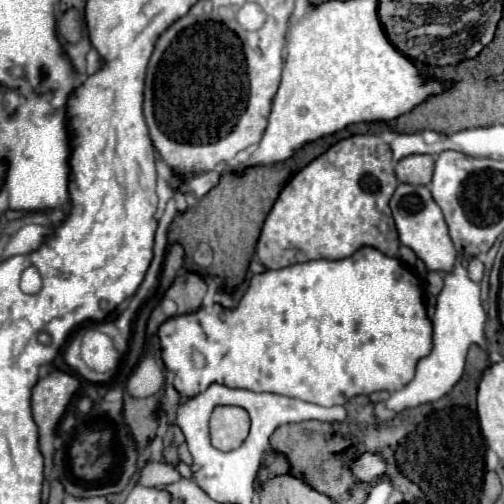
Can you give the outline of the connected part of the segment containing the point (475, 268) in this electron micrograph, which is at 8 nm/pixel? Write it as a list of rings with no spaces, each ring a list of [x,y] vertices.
[[[472,257],[470,263],[468,263],[468,275],[470,275],[470,279],[474,279],[478,283],[482,279],[482,273],[484,273],[482,261],[478,257]]]

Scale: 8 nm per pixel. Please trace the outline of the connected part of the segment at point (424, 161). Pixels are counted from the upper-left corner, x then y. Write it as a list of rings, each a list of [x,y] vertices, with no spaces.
[[[408,155],[396,163],[396,177],[400,183],[428,185],[432,179],[434,157],[430,155]]]

